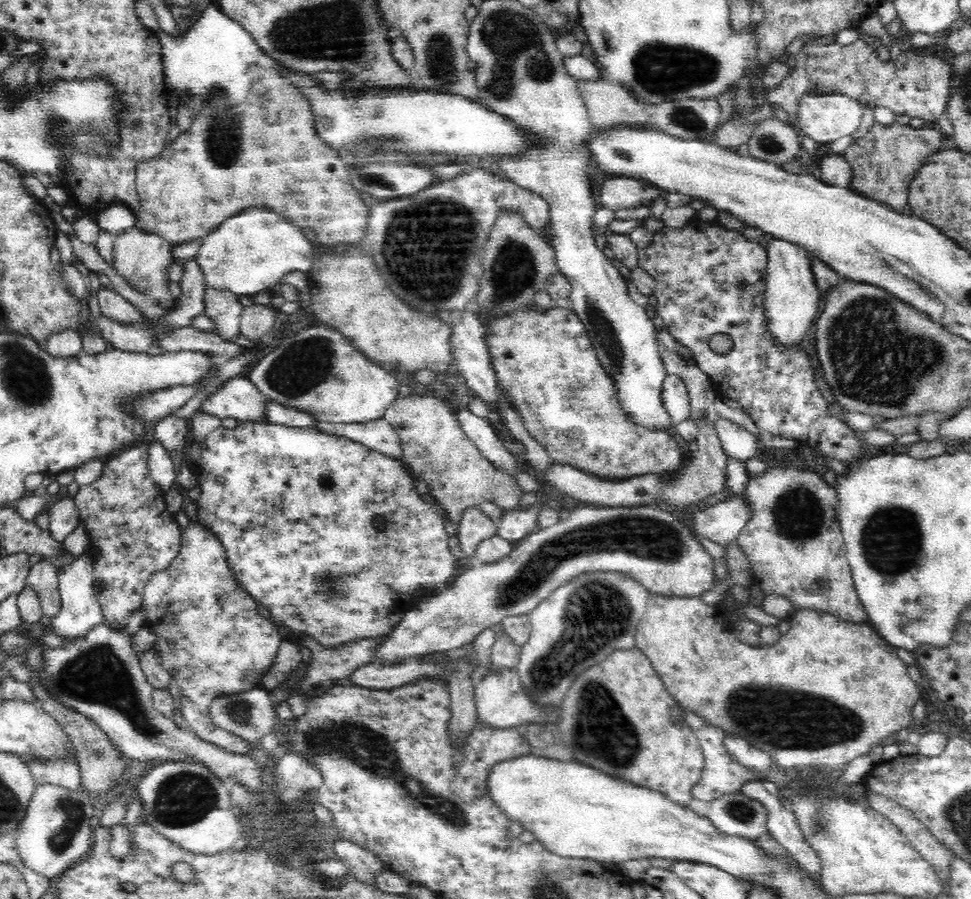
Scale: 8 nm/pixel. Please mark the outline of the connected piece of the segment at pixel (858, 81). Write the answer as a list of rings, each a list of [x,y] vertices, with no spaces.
[[[866,37],[841,46],[838,43],[808,42],[795,56],[794,68],[782,83],[766,95],[764,102],[748,116],[732,116],[721,124],[711,140],[714,144],[734,152],[749,139],[755,126],[768,117],[776,117],[774,110],[782,108],[788,114],[796,114],[799,102],[806,94],[846,94],[856,99],[865,109],[888,108],[896,114],[908,114],[911,118],[922,118],[936,122],[944,116],[952,94],[951,65],[936,53],[922,54],[904,47],[896,59],[882,61]]]

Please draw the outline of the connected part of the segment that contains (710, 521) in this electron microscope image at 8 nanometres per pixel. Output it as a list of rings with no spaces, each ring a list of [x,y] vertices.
[[[744,495],[726,497],[724,501],[712,506],[701,506],[693,514],[693,526],[696,536],[709,538],[724,548],[736,540],[740,531],[752,518],[752,511]]]

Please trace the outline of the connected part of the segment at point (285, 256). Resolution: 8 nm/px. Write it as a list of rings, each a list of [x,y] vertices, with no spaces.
[[[250,207],[223,220],[202,239],[195,259],[205,276],[206,287],[236,295],[270,290],[296,270],[307,273],[317,255],[299,226],[268,208]]]

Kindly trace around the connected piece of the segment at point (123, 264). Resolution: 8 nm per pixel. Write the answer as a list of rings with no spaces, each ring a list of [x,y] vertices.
[[[132,226],[126,232],[118,234],[113,239],[114,264],[117,273],[123,276],[131,286],[140,293],[147,295],[150,299],[155,299],[160,307],[171,310],[175,304],[175,299],[170,293],[169,275],[166,269],[173,260],[173,243],[168,242],[162,236],[148,233],[142,229]]]

